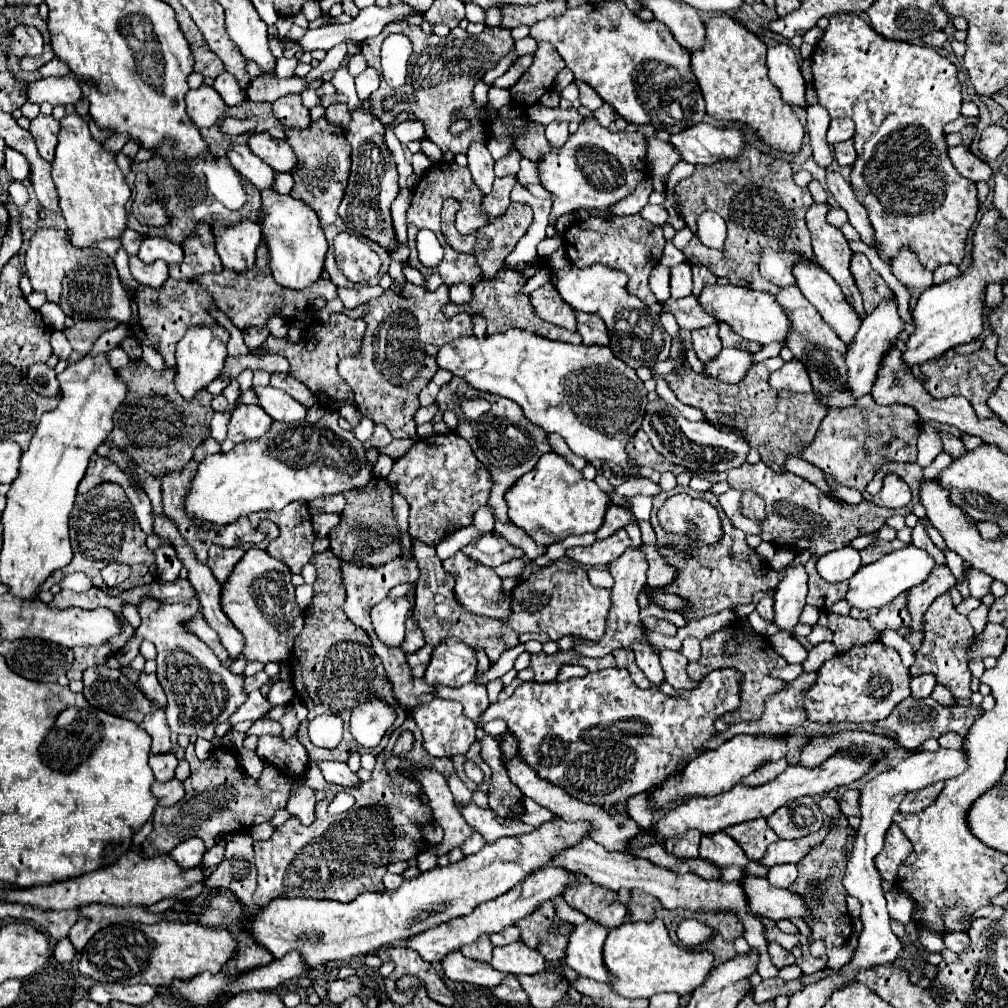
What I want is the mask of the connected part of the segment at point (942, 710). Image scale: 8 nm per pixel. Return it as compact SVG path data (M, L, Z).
M907 698L899 704L899 708L895 708L895 712L891 712L891 716L887 716L887 720L877 722L879 728L891 730L897 734L899 744L903 744L909 750L915 750L917 746L921 746L927 738L939 738L945 732L955 732L959 736L965 736L971 728L971 724L983 714L983 708L979 706L941 706L939 702L935 702L933 698L925 698L925 700L915 700L915 698Z

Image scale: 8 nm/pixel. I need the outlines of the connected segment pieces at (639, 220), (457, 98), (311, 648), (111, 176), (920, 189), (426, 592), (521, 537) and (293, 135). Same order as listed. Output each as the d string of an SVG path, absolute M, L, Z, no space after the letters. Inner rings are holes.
M641 214L631 216L615 216L609 220L601 218L589 218L585 222L573 222L571 228L565 232L563 242L567 246L569 260L593 260L597 264L605 264L609 268L621 270L629 276L627 292L633 296L639 296L647 306L653 306L657 300L653 292L649 290L647 278L651 268L661 260L665 236L661 226L651 224Z
M393 22L387 24L387 28L383 28L383 32L375 38L367 38L361 44L361 54L367 58L367 64L373 68L381 68L381 60L379 60L379 52L381 52L381 44L383 38L387 38L393 32L403 32L411 42L413 42L413 54L409 58L409 68L407 68L407 82L401 88L391 88L387 82L381 82L379 90L373 92L373 108L377 112L379 118L387 116L387 118L395 118L403 108L411 108L411 112L415 112L415 104L419 108L419 114L423 114L423 118L417 118L419 122L425 124L425 132L427 138L431 142L435 142L443 152L445 150L453 150L455 154L459 152L467 152L471 142L487 142L489 140L489 130L485 124L481 124L479 118L479 110L463 110L465 118L473 120L473 126L467 128L465 132L453 136L449 132L451 126L451 114L457 108L471 108L473 104L473 88L475 84L483 78L483 74L491 68L495 68L499 64L501 58L505 58L507 54L511 54L515 50L515 40L511 38L511 30L509 28L485 28L479 36L471 36L469 32L461 30L461 28L453 28L449 32L447 38L441 36L429 36L425 34L419 26L407 24L407 22ZM415 52L423 52L419 58L419 66L417 66L417 76L415 76ZM409 94L415 100L411 104L397 104L393 110L383 112L383 100L387 96L403 96Z
M325 550L315 554L311 564L317 568L317 580L313 584L315 594L311 606L305 610L305 626L295 640L293 656L289 662L293 670L293 688L309 710L307 720L299 726L299 738L303 742L309 740L307 722L319 714L337 714L347 724L351 710L365 704L371 696L387 700L387 704L397 712L397 722L393 728L401 726L405 720L405 710L393 698L391 682L387 680L379 656L373 652L369 634L363 628L357 628L343 612L345 588L339 574L339 558L331 556L331 550Z
M69 114L61 120L59 144L53 160L53 180L73 246L95 248L97 240L123 236L127 228L125 204L131 196L129 186L115 164L115 154L101 150L101 144L91 138L89 128L79 114Z
M839 12L839 14L829 18L829 26L825 28L825 34L821 36L821 40L817 42L817 46L813 50L811 62L813 62L813 86L815 86L815 92L817 92L819 104L829 112L829 116L849 116L855 122L855 138L853 140L855 140L855 144L863 144L861 154L857 156L857 160L853 164L853 170L851 170L851 186L853 186L853 192L855 192L857 200L869 212L869 222L871 222L871 226L875 230L875 246L877 246L877 252L879 252L881 260L885 264L891 264L897 258L901 248L909 248L911 252L917 254L919 262L931 272L939 264L955 264L955 266L959 266L961 260L963 260L963 246L965 246L967 232L973 226L977 210L979 210L979 200L977 200L975 182L967 180L965 176L961 176L953 168L953 162L951 162L951 158L947 154L947 142L945 142L945 132L943 132L945 124L949 124L949 122L953 122L953 120L957 120L961 116L963 100L961 100L961 82L957 78L957 66L953 62L949 62L945 56L941 56L937 50L929 48L929 46L915 46L915 44L907 44L907 42L887 40L887 38L879 36L861 16L847 14L847 12Z
M413 540L413 558L419 568L419 580L415 584L415 606L413 606L413 620L423 630L425 642L437 646L439 640L445 636L457 636L459 640L471 644L477 650L483 650L491 662L497 662L499 656L513 648L515 632L509 626L503 626L501 620L493 620L487 616L479 616L469 612L455 600L455 580L449 572L445 572L443 562L437 558L435 548L423 544L421 540Z
M453 376L453 380L449 384L445 384L441 388L441 392L445 392L445 402L449 406L449 410L453 410L459 418L459 426L457 426L457 434L467 438L467 442L471 444L475 456L489 468L495 484L493 484L493 490L491 490L491 500L489 500L489 506L495 508L495 534L499 534L501 538L505 538L511 546L517 546L525 552L525 556L533 562L537 560L539 556L543 556L547 552L545 546L537 546L531 536L527 536L523 532L523 528L515 526L509 516L507 516L507 504L505 504L505 492L507 488L517 480L521 478L523 474L527 474L535 464L537 460L551 450L551 446L547 444L547 434L543 432L543 428L531 424L531 420L527 420L523 416L523 410L519 404L503 398L503 396L495 396L495 394L479 394L479 390L473 390L473 388L465 388L465 378L459 378L459 376ZM459 392L467 392L467 396L483 396L487 402L491 402L491 412L487 412L487 416L479 418L477 422L469 422L461 412L459 412L459 406L457 406L457 400L455 396L459 396Z
M321 118L307 130L289 130L285 128L287 142L297 154L297 166L291 170L295 178L295 186L291 190L293 198L303 200L309 208L313 208L321 220L321 228L329 242L339 232L345 232L345 224L341 216L337 214L337 206L343 200L349 168L351 168L351 146L347 144L347 138L343 136L343 128L327 122L327 118Z

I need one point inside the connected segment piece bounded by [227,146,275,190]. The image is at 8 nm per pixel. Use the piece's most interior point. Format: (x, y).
(244, 161)

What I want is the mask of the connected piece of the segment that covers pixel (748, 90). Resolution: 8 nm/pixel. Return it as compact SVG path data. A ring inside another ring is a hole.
M717 14L707 20L705 30L707 36L703 48L691 52L691 70L707 102L707 114L715 120L745 122L773 148L781 148L789 154L797 152L801 148L805 128L793 114L791 106L783 102L779 88L775 88L767 76L767 46L763 40L727 14Z

